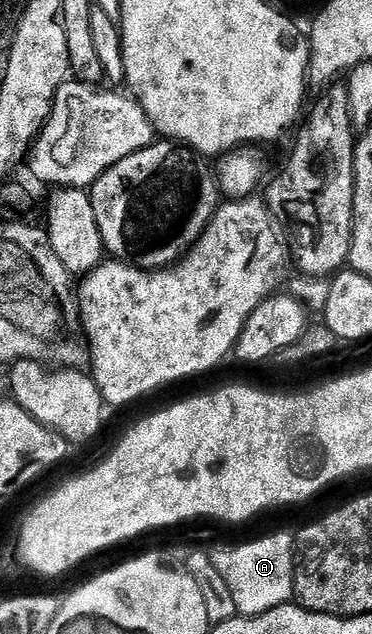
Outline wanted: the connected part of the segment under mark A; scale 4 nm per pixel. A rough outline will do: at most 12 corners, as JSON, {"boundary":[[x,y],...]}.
{"boundary":[[297,541],[212,552],[240,616],[294,598]]}

